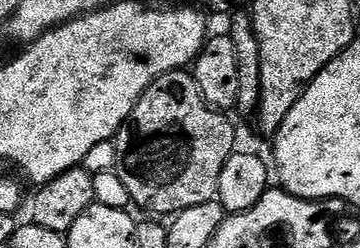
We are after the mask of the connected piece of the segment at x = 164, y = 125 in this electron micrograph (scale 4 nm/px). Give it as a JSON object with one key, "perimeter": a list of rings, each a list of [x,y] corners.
{"perimeter":[[[188,71],[168,72],[155,78],[115,137],[117,176],[126,194],[139,207],[146,208],[149,211],[146,213],[157,218],[172,218],[190,206],[216,200],[219,174],[223,174],[227,158],[231,158],[238,147],[237,132],[225,116],[228,115],[224,111],[209,107],[195,78]]]}

